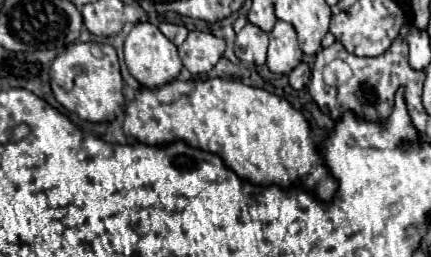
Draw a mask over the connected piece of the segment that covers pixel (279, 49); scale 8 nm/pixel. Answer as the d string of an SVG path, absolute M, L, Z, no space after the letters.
M277 22L269 32L269 50L267 66L275 74L289 74L303 58L303 52L297 44L295 28L287 22Z

